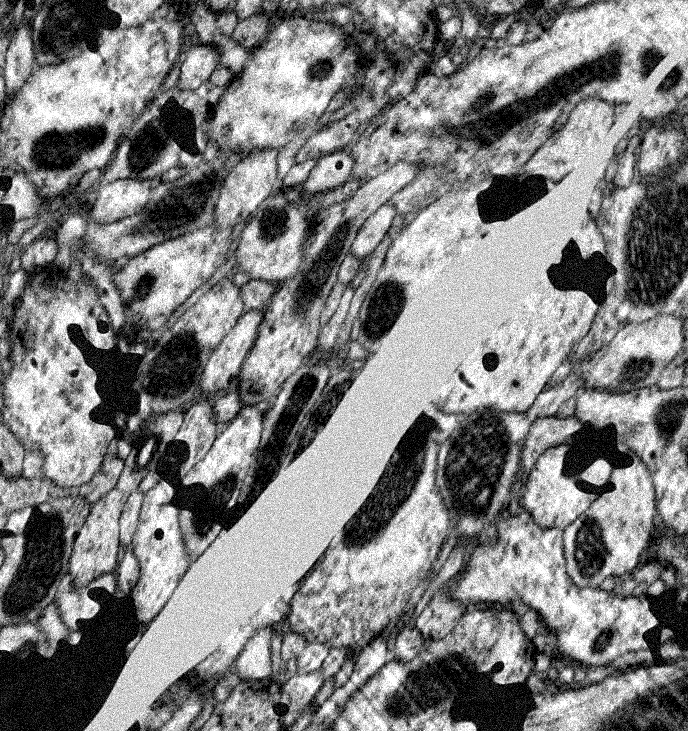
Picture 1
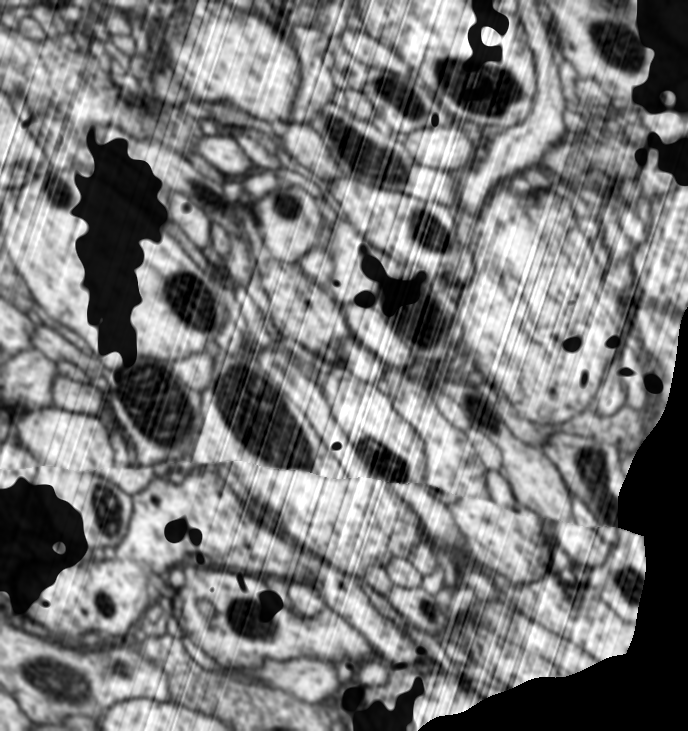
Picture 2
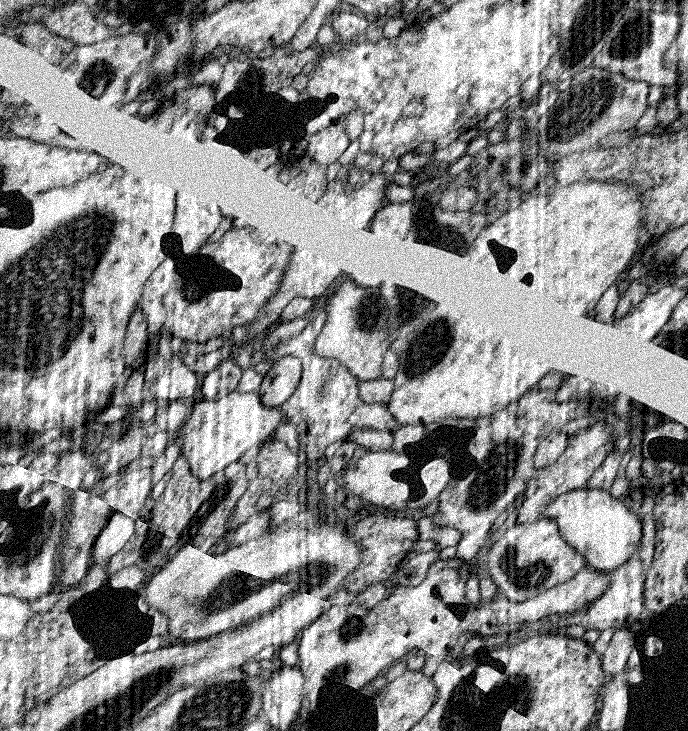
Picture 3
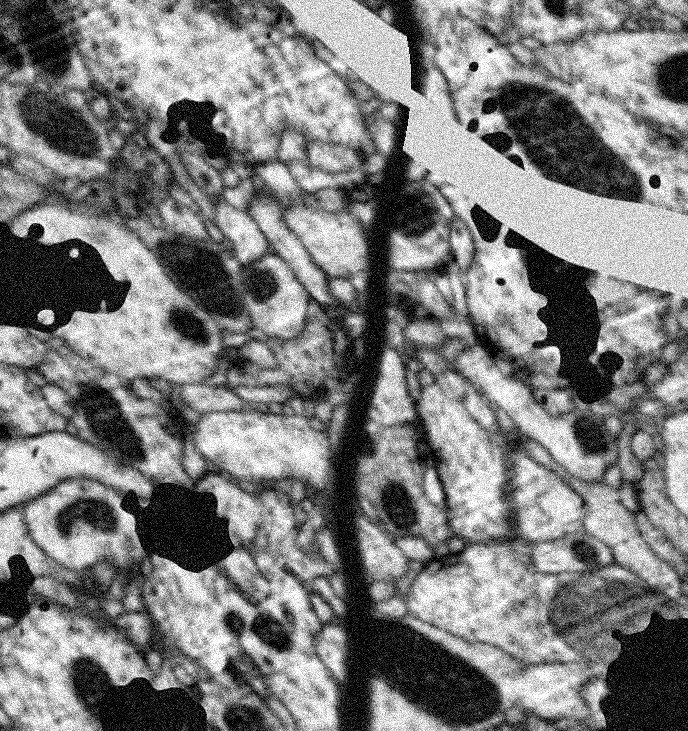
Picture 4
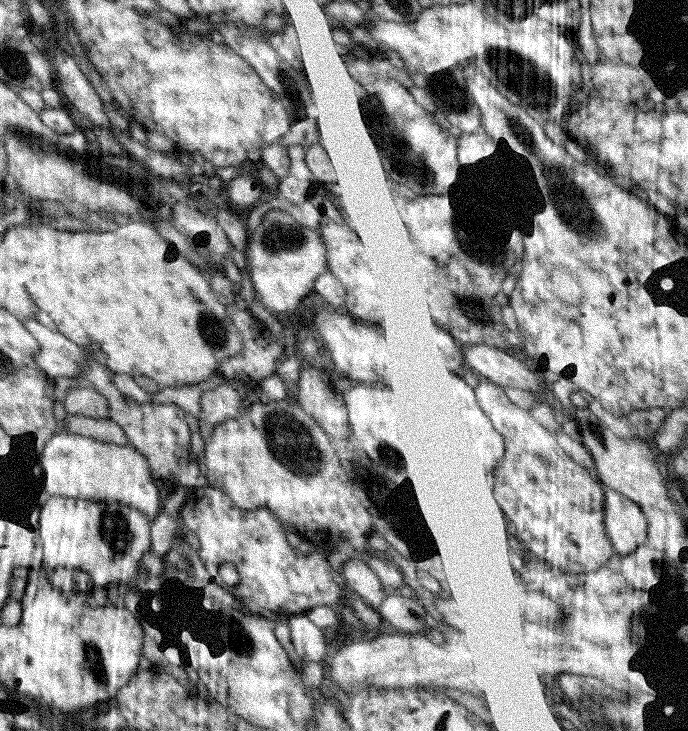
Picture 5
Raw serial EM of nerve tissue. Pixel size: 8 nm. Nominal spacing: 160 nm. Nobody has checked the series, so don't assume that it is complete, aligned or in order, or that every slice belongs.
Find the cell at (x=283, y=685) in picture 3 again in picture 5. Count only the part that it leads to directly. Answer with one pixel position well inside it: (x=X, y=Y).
(x=308, y=640)

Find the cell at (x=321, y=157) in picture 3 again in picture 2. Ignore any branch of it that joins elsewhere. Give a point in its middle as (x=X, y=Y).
(x=304, y=143)

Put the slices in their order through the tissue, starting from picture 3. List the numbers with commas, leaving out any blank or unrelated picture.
3, 4, 5, 2, 1

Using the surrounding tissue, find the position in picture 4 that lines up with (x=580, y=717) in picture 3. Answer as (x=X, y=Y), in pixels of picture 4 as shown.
(x=4, y=696)

